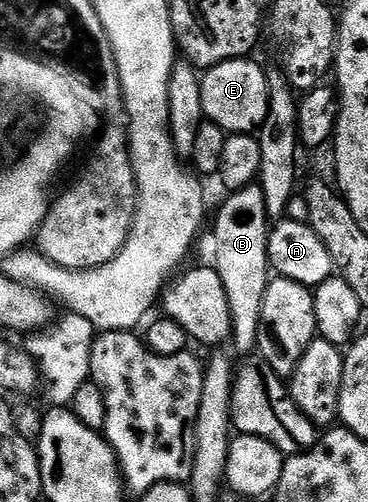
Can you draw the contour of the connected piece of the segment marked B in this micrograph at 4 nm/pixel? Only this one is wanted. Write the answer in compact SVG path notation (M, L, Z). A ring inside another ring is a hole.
M258 184L246 186L243 190L231 192L214 215L215 220L215 262L213 269L221 276L231 308L231 335L233 343L241 353L256 349L261 324L261 304L265 300L269 281L267 261L267 235L269 219L265 208L263 188Z

